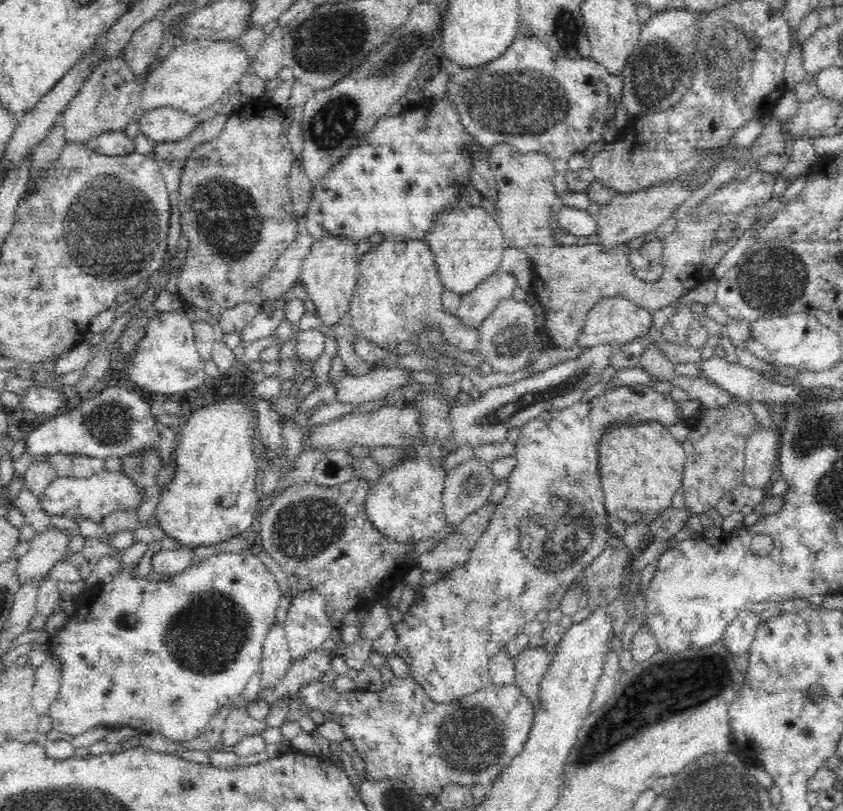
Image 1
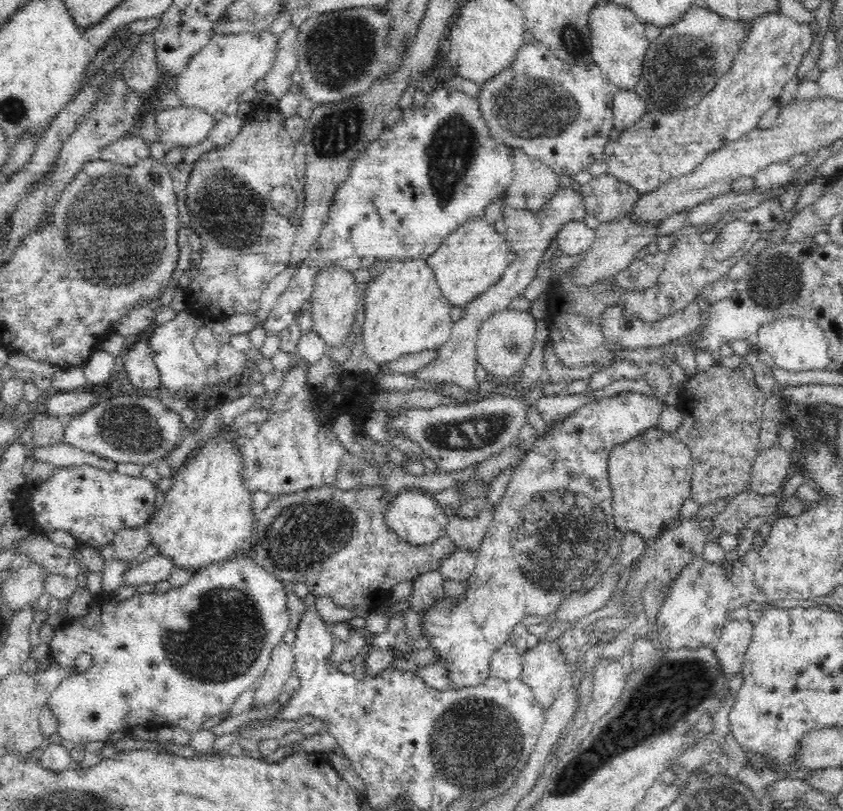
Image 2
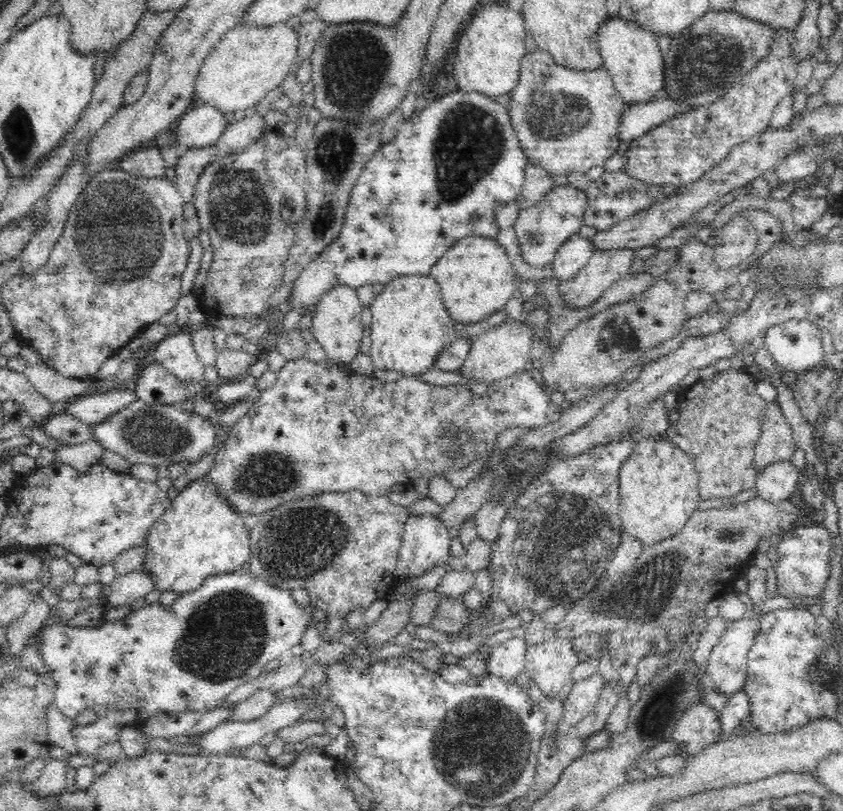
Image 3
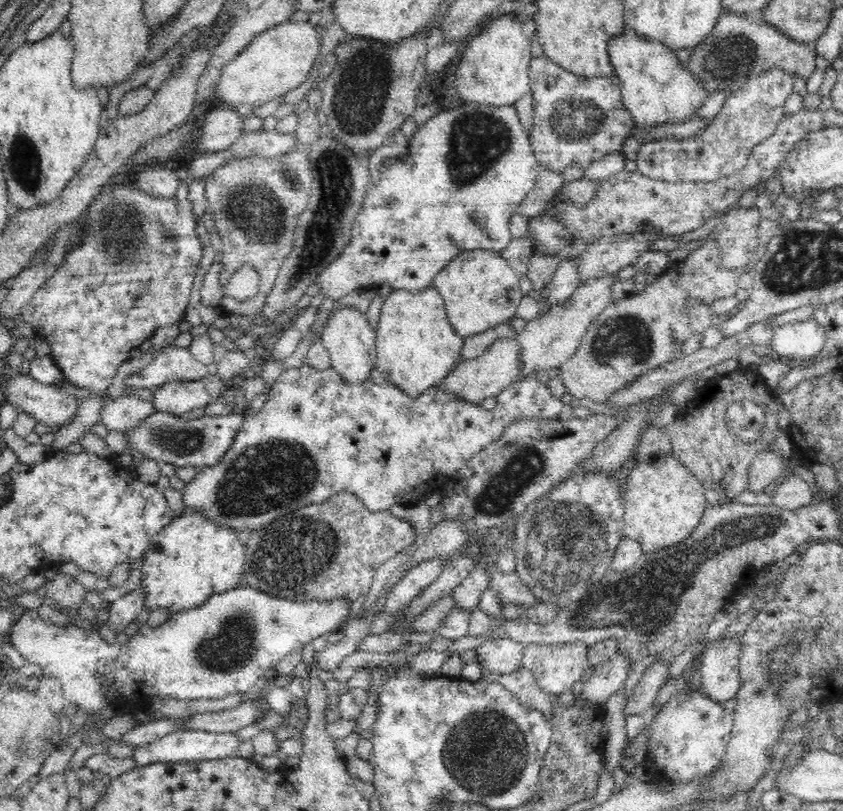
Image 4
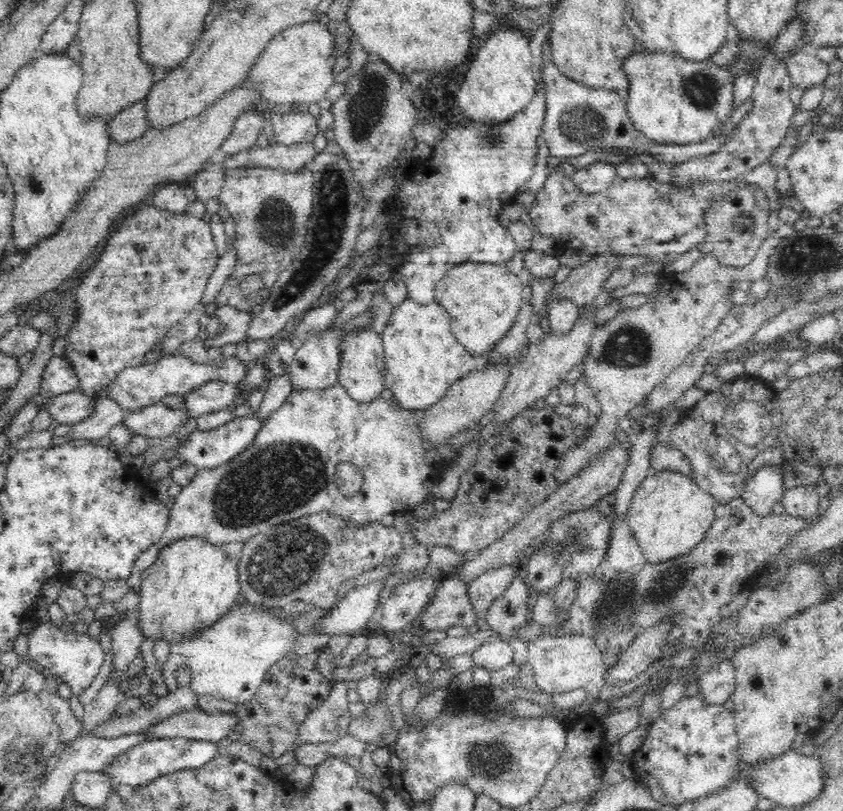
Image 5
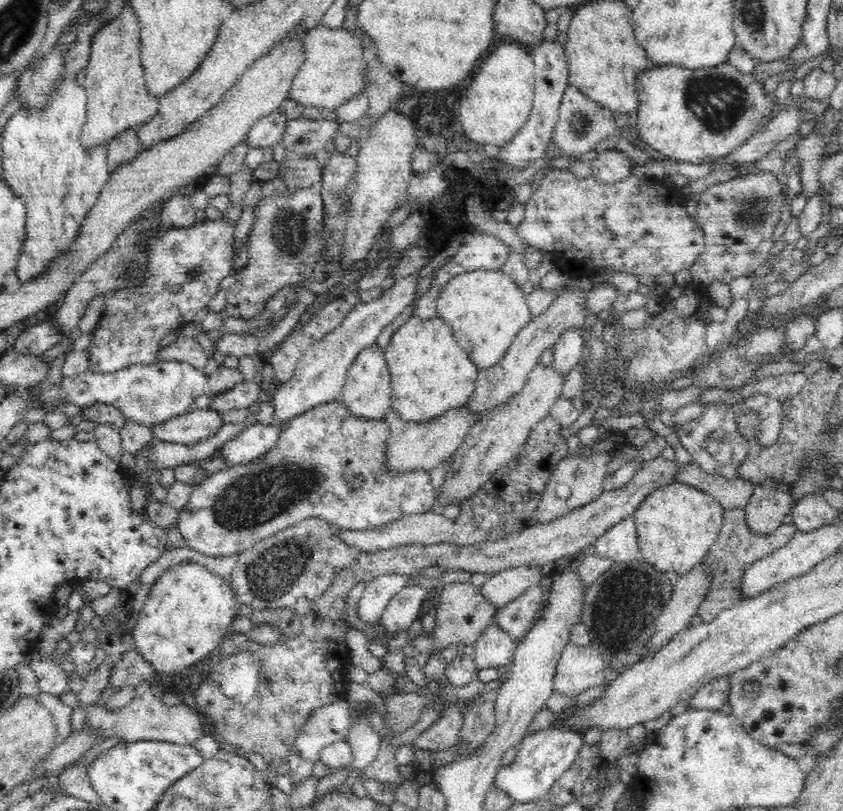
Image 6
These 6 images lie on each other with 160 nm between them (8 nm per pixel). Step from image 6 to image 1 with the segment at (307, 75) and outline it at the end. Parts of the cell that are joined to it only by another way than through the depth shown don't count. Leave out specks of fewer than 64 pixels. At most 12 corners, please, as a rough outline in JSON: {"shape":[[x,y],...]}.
{"shape":[[236,42],[176,45],[142,79],[142,112],[195,116],[252,60]]}

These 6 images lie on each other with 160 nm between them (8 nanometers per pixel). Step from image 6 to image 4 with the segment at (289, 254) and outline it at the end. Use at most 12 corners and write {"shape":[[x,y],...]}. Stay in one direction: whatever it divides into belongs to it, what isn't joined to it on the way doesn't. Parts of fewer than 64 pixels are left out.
{"shape":[[308,149],[232,159],[205,178],[219,283],[248,264],[259,320],[312,192]]}

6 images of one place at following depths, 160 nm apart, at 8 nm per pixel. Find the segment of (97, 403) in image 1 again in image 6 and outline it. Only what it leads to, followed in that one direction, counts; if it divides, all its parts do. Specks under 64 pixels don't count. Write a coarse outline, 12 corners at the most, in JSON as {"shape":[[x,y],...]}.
{"shape":[[252,423],[219,448],[232,465],[276,446],[280,426]]}

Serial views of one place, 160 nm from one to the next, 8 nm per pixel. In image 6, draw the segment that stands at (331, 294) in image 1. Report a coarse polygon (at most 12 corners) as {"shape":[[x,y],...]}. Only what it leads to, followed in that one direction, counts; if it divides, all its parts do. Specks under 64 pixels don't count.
{"shape":[[383,349],[359,352],[340,400],[362,419],[384,419],[391,376]]}

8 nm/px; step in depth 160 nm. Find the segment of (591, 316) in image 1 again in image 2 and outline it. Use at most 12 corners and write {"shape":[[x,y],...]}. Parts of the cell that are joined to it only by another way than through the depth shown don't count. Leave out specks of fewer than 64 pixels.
{"shape":[[703,306],[649,324],[603,310],[604,338],[624,349],[667,347],[702,326]]}

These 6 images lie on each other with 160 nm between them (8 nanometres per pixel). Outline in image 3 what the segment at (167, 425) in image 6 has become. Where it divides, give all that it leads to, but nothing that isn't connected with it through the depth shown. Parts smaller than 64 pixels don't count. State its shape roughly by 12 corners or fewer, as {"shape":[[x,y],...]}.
{"shape":[[132,388],[79,396],[60,410],[86,424],[104,422],[137,395]]}

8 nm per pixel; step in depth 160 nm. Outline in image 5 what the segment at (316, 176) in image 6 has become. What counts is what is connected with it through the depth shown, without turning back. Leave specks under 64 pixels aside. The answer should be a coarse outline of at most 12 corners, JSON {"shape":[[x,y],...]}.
{"shape":[[312,141],[254,145],[225,155],[224,169],[254,166],[298,173],[316,155]]}

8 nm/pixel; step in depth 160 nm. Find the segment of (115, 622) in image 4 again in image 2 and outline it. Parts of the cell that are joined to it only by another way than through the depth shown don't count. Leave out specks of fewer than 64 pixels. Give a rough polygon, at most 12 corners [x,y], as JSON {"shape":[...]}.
{"shape":[[158,553],[124,573],[124,586],[168,581],[175,569]]}

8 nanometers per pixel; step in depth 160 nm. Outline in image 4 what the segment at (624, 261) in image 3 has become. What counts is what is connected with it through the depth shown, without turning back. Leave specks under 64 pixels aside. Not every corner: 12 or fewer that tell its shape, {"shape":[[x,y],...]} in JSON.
{"shape":[[616,275],[570,299],[516,334],[520,374],[558,368],[611,303]]}

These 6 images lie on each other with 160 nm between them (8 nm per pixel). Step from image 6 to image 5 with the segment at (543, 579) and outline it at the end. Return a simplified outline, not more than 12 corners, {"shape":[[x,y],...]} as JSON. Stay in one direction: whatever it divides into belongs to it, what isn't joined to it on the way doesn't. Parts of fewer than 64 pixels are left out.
{"shape":[[488,570],[470,582],[468,597],[484,615],[521,571]]}

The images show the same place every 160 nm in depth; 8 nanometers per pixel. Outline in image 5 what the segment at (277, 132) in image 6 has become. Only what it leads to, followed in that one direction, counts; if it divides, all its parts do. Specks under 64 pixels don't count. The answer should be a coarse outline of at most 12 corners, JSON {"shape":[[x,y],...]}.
{"shape":[[244,113],[236,120],[231,136],[220,145],[225,155],[233,155],[256,145],[267,132],[264,117]]}

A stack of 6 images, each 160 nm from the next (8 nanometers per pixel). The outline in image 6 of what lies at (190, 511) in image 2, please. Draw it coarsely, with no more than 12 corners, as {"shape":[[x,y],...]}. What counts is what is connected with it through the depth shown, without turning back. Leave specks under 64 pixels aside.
{"shape":[[198,562],[152,584],[133,639],[157,676],[187,676],[240,614]]}

